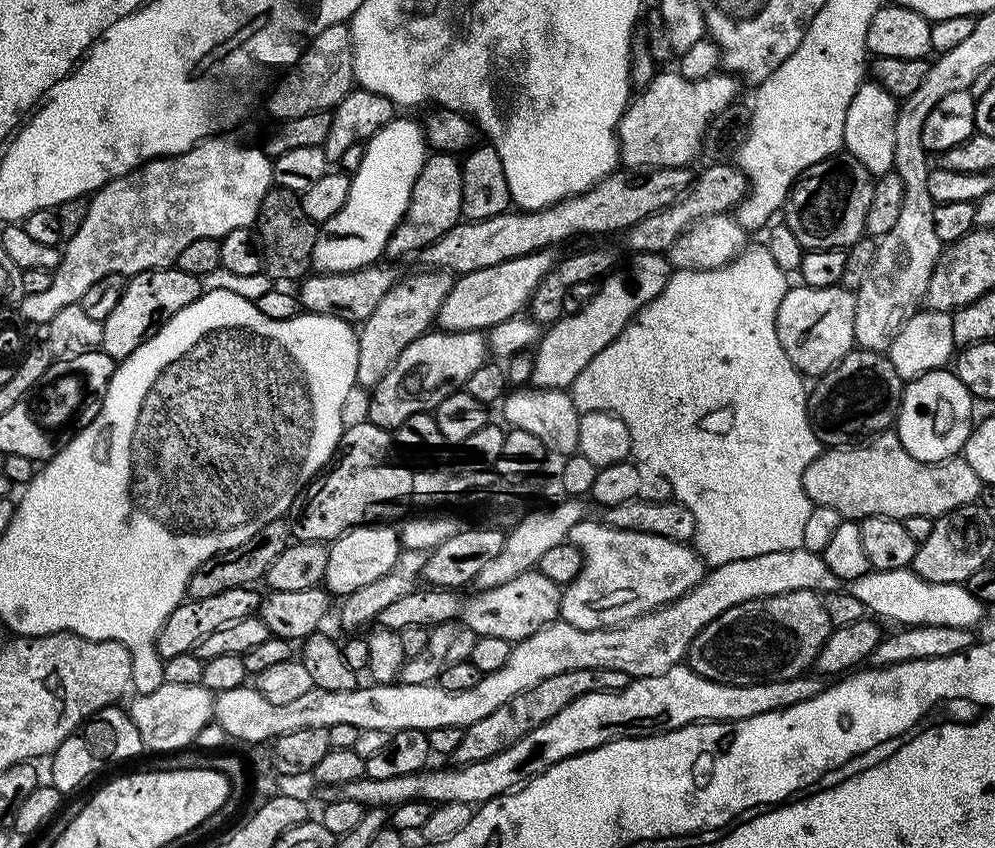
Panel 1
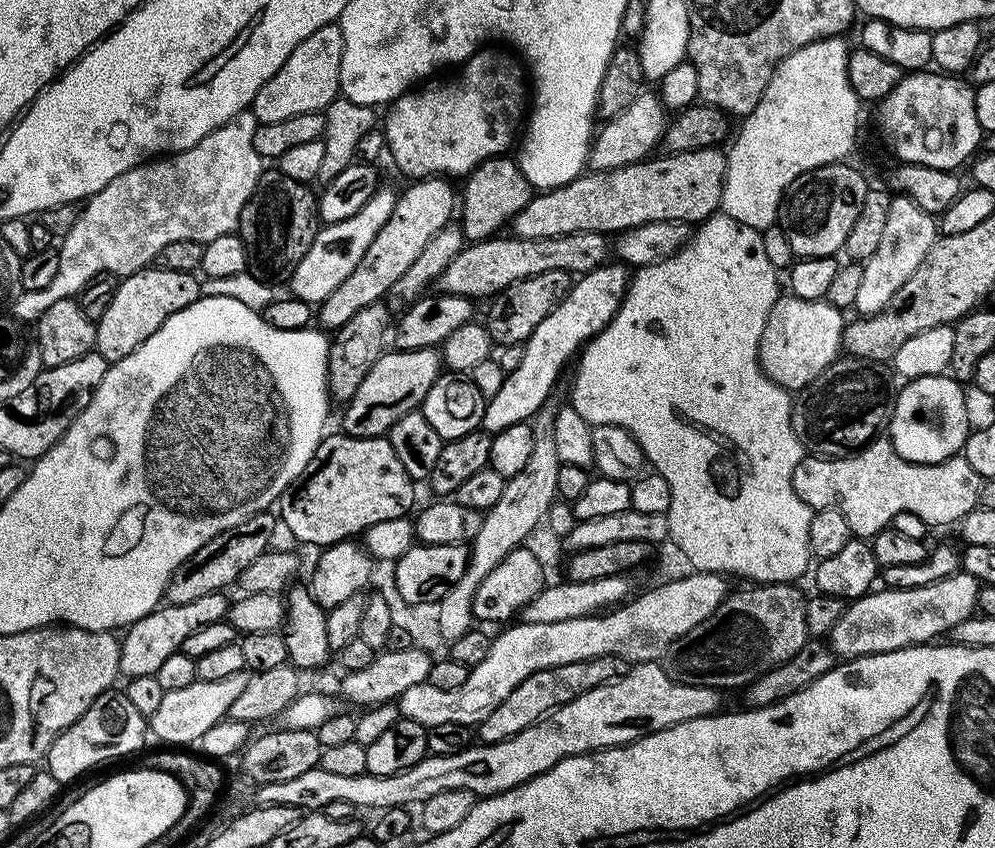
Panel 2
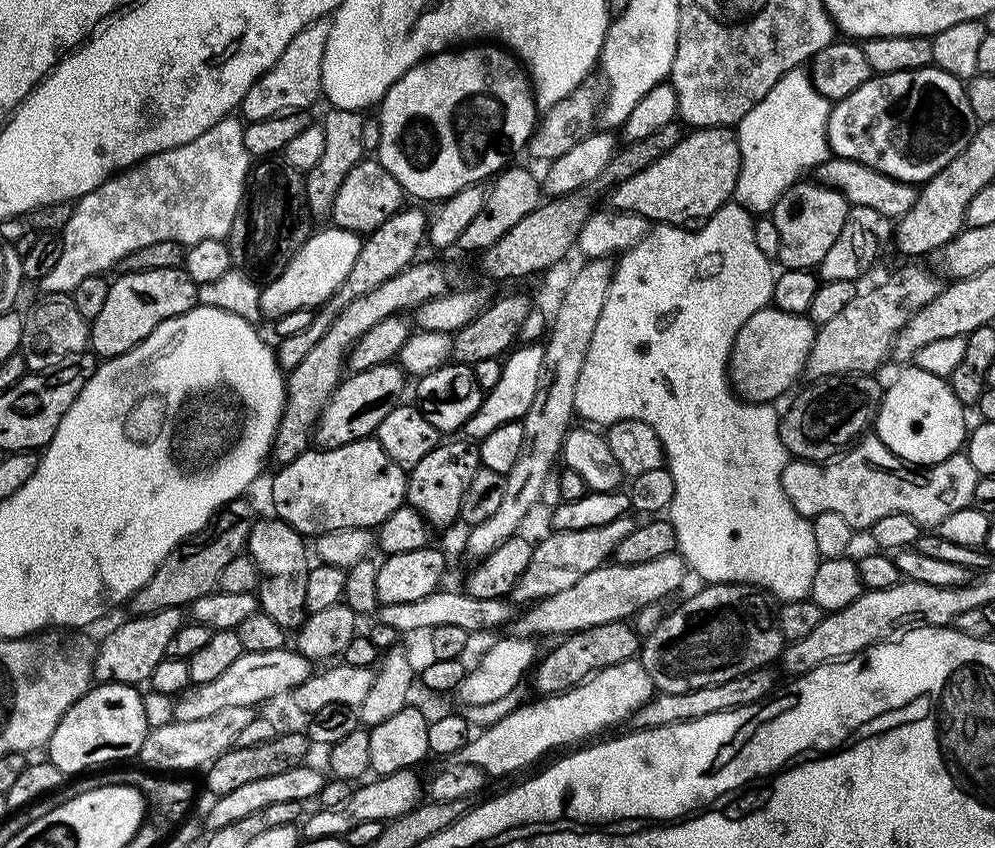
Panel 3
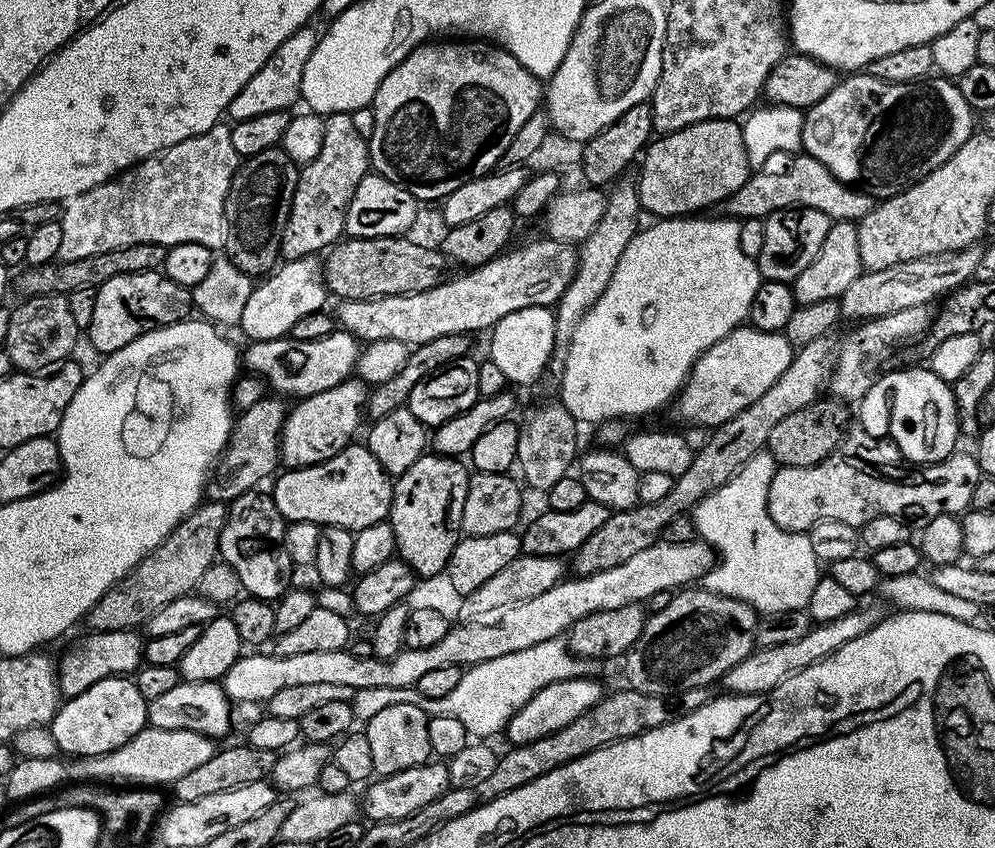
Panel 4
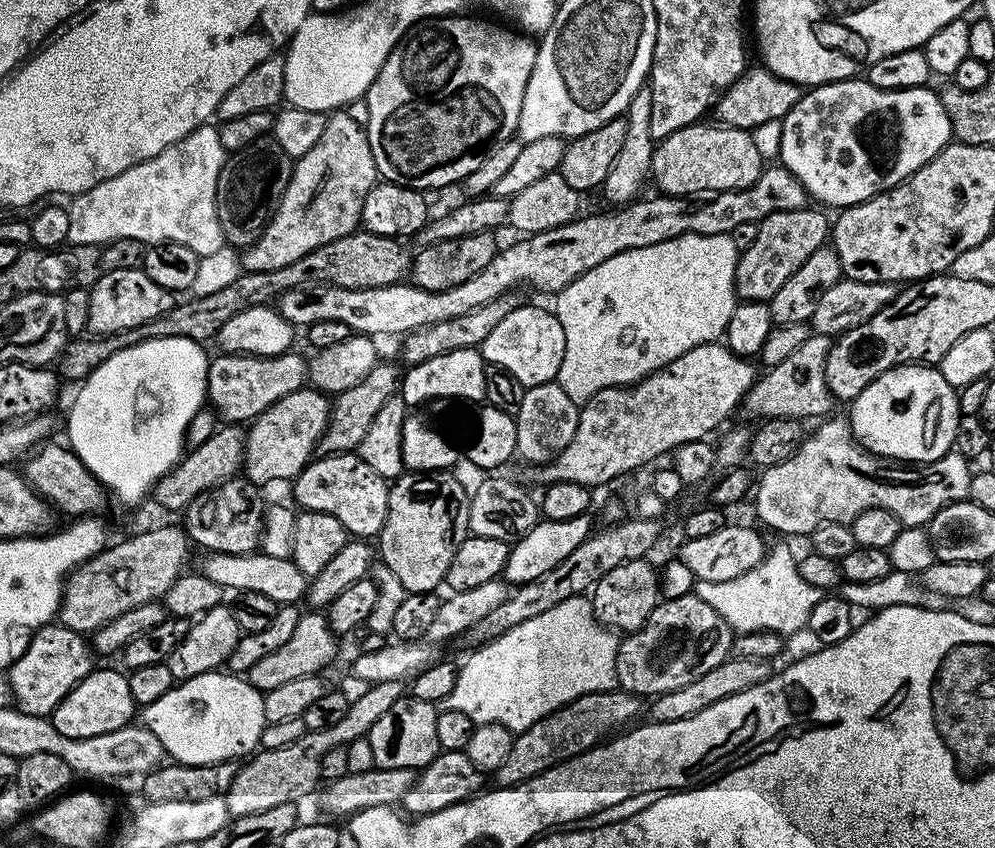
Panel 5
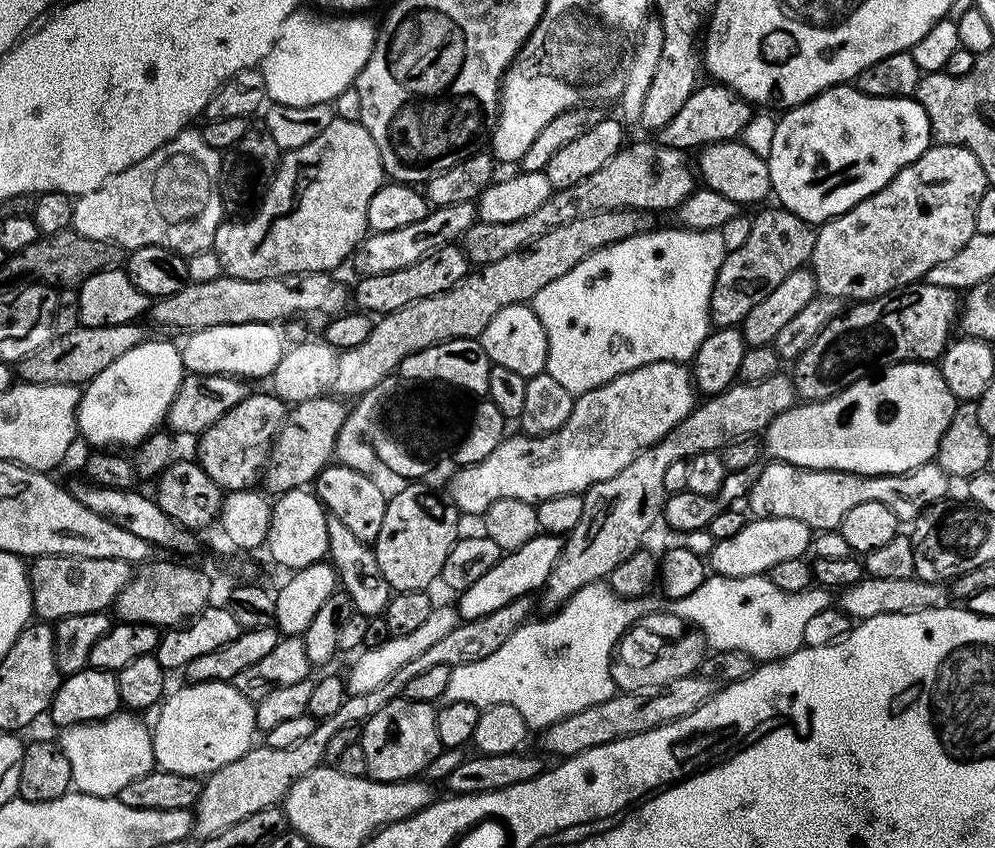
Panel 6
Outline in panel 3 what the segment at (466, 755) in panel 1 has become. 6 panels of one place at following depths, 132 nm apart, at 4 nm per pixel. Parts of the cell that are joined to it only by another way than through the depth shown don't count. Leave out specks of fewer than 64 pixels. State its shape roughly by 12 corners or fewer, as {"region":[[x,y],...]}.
{"region":[[615,620],[569,632],[534,668],[540,696],[637,659],[641,633]]}

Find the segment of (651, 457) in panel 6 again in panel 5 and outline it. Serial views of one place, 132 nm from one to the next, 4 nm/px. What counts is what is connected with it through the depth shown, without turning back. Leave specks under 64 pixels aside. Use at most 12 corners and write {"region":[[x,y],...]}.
{"region":[[810,334],[757,379],[742,412],[809,422],[834,405],[833,337]]}

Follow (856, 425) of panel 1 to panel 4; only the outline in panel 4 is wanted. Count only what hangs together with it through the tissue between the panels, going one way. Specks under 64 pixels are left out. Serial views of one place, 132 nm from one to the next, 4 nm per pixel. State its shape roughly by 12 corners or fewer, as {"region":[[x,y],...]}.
{"region":[[821,398],[770,430],[786,468],[814,466],[850,431],[845,401]]}

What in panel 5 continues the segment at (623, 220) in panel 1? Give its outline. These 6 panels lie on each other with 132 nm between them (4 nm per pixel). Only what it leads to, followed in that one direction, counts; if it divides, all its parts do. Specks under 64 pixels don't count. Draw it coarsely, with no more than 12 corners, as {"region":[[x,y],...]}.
{"region":[[697,122],[653,147],[663,195],[754,186],[766,159],[749,129]]}

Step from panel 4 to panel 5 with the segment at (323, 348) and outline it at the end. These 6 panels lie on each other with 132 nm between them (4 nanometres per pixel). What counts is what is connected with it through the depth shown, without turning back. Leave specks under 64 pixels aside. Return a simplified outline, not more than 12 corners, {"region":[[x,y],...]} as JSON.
{"region":[[225,352],[208,361],[207,403],[247,425],[305,387],[306,360]]}

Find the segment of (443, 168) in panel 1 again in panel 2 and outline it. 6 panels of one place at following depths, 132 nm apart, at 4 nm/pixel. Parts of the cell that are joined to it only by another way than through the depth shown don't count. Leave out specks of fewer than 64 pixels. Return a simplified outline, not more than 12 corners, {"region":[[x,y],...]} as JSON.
{"region":[[411,181],[362,262],[318,306],[321,329],[379,304],[458,208],[453,181]]}

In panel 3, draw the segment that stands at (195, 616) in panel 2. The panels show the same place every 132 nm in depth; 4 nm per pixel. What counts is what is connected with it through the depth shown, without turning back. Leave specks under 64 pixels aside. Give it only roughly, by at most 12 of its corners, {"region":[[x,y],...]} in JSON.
{"region":[[184,608],[136,614],[99,641],[99,683],[140,686],[168,655]]}

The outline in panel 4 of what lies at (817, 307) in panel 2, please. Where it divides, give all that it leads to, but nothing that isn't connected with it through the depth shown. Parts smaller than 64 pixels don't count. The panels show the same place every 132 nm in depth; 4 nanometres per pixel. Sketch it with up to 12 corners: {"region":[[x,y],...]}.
{"region":[[736,328],[694,362],[674,409],[711,430],[790,366],[783,332]]}

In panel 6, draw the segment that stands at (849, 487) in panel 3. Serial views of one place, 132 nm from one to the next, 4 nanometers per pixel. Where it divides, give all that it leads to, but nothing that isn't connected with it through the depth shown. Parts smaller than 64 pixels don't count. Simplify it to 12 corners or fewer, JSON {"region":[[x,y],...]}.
{"region":[[929,462],[863,476],[765,463],[746,497],[756,518],[839,529],[862,502],[912,522],[948,492]]}

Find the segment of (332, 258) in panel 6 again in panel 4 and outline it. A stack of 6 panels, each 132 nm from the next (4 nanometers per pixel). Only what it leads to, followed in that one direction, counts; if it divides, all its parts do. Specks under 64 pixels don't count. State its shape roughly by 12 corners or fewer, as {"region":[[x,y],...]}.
{"region":[[352,113],[324,116],[322,150],[300,168],[285,261],[345,235],[369,172]]}

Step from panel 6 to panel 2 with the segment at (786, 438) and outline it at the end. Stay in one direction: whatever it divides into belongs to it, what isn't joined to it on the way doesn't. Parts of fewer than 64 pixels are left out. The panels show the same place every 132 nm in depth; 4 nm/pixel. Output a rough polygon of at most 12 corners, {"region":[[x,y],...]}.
{"region":[[951,375],[895,393],[890,439],[902,458],[937,464],[970,435]]}

